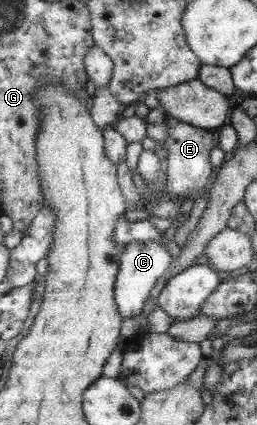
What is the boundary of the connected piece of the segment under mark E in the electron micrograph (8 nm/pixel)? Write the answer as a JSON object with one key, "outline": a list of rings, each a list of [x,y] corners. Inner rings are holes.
{"outline":[[[167,114],[162,121],[168,128],[166,130],[168,136],[164,140],[169,164],[168,193],[172,196],[183,197],[191,192],[202,190],[208,184],[212,172],[215,172],[215,166],[212,166],[210,162],[210,152],[212,148],[218,146],[217,133],[212,134],[208,129],[192,126]]]}

